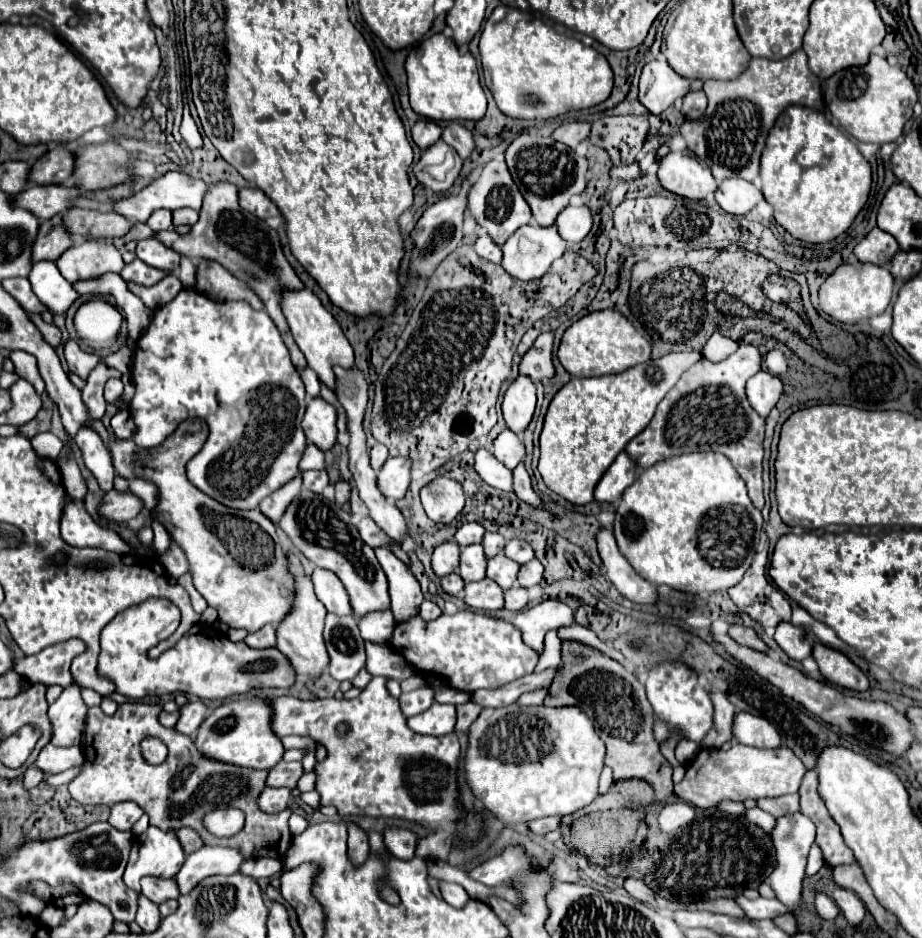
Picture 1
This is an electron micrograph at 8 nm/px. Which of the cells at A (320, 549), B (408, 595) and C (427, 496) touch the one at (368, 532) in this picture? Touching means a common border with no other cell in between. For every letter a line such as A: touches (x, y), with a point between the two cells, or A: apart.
A: touches (361, 538)
B: touches (381, 545)
C: apart

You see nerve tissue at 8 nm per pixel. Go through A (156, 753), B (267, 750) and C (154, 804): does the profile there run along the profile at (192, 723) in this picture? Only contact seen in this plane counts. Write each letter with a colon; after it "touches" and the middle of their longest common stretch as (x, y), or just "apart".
A: apart
B: touches (199, 724)
C: touches (181, 733)

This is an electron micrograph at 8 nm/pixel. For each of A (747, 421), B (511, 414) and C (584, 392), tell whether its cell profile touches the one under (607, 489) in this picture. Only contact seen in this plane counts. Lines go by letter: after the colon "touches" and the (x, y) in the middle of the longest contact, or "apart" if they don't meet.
A: touches (630, 458)
B: apart
C: touches (603, 473)

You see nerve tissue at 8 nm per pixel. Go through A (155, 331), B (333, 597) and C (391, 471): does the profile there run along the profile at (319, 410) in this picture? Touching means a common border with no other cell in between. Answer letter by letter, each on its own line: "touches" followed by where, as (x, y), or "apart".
A: touches (302, 419)
B: apart
C: apart

